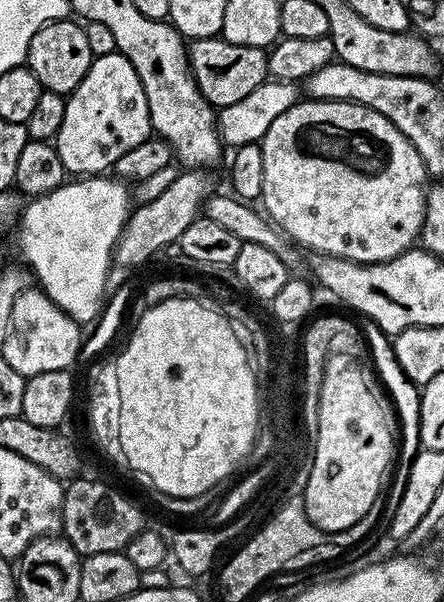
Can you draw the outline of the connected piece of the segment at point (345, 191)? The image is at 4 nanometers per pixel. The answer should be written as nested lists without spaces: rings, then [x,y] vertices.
[[[304,99],[269,126],[261,147],[265,158],[262,207],[271,223],[296,245],[358,264],[380,264],[397,258],[420,239],[427,205],[427,168],[409,138],[372,108],[340,100]]]

